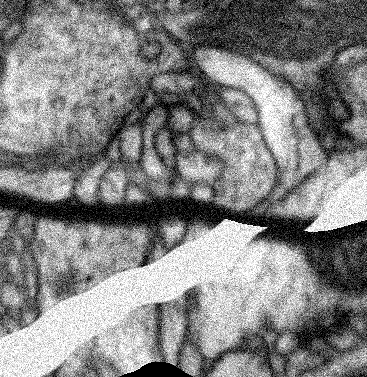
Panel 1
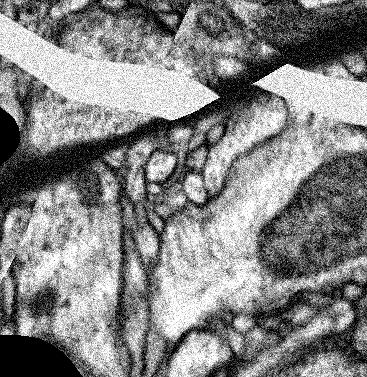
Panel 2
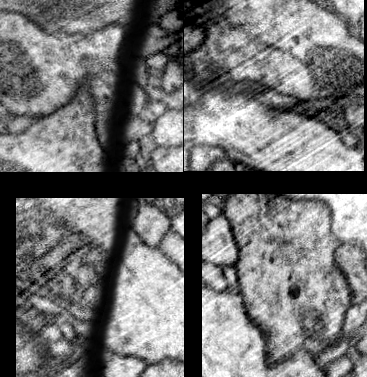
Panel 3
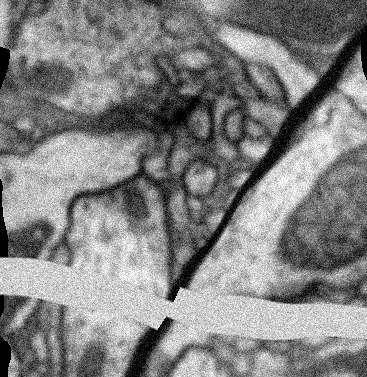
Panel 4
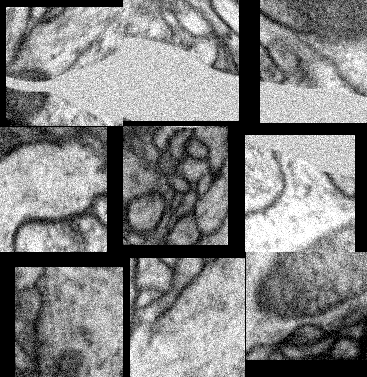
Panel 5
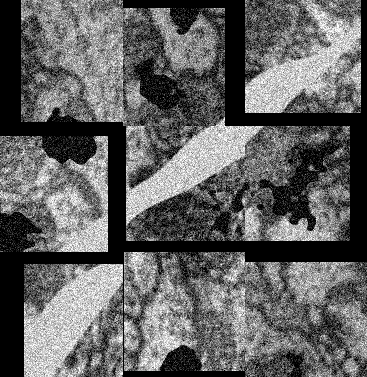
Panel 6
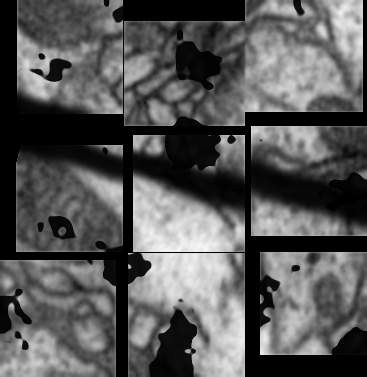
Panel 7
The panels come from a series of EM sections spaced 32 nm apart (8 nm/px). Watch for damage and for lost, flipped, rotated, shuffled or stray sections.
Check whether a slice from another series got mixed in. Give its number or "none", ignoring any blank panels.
6

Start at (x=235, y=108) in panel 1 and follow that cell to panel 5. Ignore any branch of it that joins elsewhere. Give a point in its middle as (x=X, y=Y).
(x=287, y=62)

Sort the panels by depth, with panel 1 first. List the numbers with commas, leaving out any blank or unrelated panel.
1, 2, 4, 5, 7, 3

